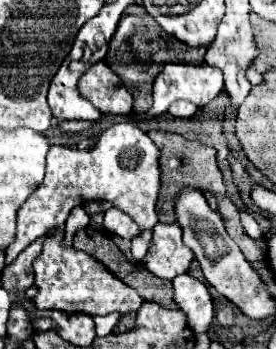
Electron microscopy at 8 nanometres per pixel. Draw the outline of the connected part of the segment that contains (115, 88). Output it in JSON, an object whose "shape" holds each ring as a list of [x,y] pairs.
{"shape":[[[106,62],[90,66],[80,78],[80,96],[88,98],[102,114],[130,114],[134,98]]]}

